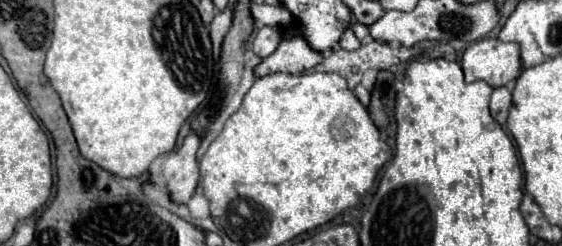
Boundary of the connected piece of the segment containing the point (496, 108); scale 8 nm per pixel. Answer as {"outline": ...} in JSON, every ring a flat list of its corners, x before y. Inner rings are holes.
{"outline":[[501,86,501,88,495,88,493,90,493,96,491,96,491,116,501,124,505,126,507,122,507,112,511,108,511,92]]}

